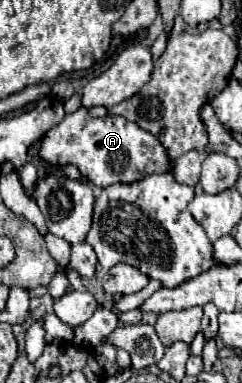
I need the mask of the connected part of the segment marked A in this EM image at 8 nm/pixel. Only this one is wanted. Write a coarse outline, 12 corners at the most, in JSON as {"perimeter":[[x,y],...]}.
{"perimeter":[[66,114],[40,158],[96,186],[174,168],[162,142],[124,116]]}

